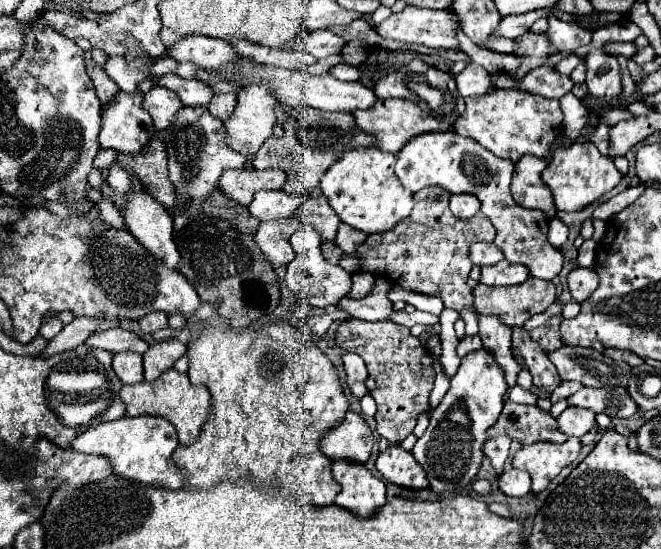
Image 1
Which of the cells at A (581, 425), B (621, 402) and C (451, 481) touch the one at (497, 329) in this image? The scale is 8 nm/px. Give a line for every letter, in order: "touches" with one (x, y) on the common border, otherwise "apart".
A: apart
B: apart
C: touches (497, 365)

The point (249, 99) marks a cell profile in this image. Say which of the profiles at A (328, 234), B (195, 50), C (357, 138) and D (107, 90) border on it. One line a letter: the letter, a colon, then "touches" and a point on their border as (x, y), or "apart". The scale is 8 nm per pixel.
A: apart
B: apart
C: touches (263, 143)
D: apart

